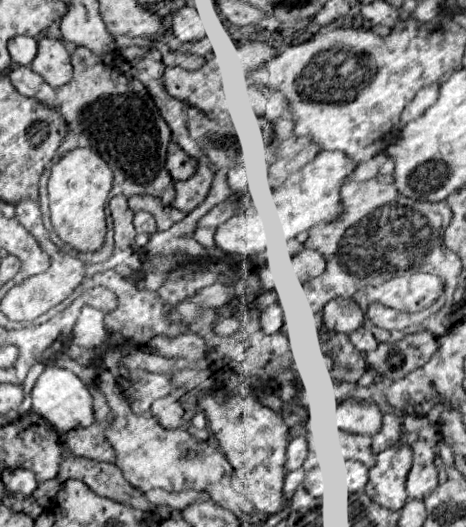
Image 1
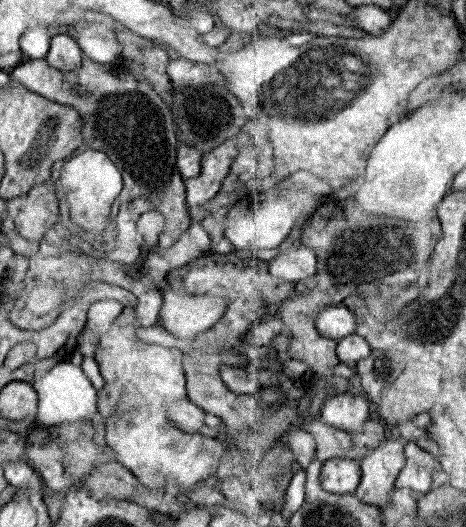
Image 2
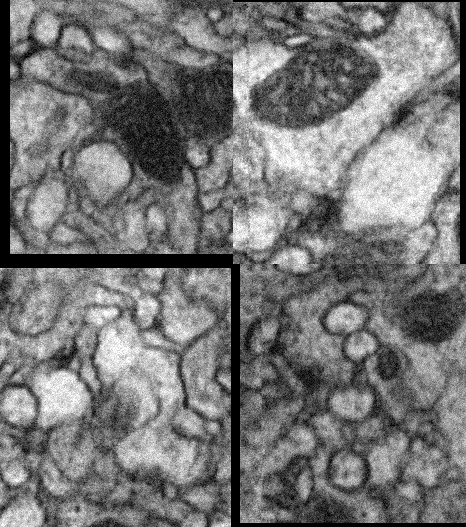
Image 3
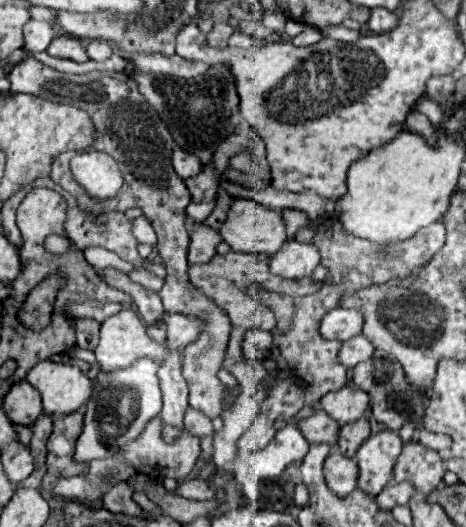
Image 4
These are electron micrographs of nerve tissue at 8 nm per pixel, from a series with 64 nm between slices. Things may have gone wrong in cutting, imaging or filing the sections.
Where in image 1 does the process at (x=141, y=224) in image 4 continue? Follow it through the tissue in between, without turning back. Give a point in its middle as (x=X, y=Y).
(x=146, y=223)

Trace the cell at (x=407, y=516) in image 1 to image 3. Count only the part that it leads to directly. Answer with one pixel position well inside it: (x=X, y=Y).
(x=406, y=494)

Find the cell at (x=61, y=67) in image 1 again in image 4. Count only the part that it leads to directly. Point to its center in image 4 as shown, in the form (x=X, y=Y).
(x=66, y=47)

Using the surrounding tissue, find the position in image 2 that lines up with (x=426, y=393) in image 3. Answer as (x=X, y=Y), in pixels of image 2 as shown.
(x=419, y=398)

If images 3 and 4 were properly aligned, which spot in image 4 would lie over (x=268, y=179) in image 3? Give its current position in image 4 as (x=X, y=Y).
(x=274, y=177)

